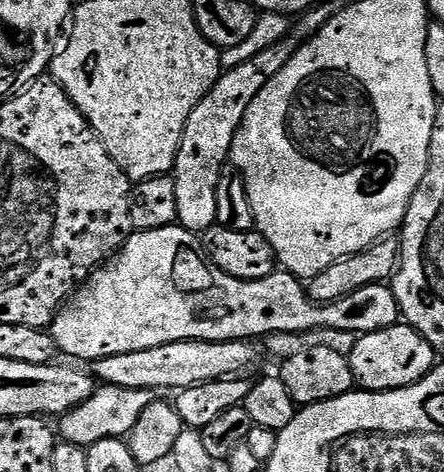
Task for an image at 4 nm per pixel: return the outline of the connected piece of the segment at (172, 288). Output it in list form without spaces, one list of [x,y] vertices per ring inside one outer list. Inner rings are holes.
[[[174,223],[162,229],[142,229],[133,232],[125,240],[125,245],[122,249],[112,259],[106,261],[105,264],[99,265],[92,270],[84,285],[61,306],[57,316],[53,319],[51,332],[53,341],[62,354],[66,353],[69,357],[78,357],[81,361],[92,363],[111,355],[127,355],[131,351],[147,351],[147,347],[159,347],[163,343],[175,343],[176,341],[247,341],[250,339],[262,339],[273,332],[303,332],[311,331],[315,328],[334,328],[335,331],[349,331],[358,334],[374,333],[396,325],[401,320],[401,308],[395,299],[392,288],[388,284],[382,283],[359,287],[359,291],[351,291],[351,295],[347,295],[335,303],[318,305],[317,302],[309,300],[306,286],[291,273],[275,271],[258,281],[241,281],[237,277],[227,275],[213,262],[213,258],[206,253],[202,238],[198,234],[182,229],[180,225]]]

